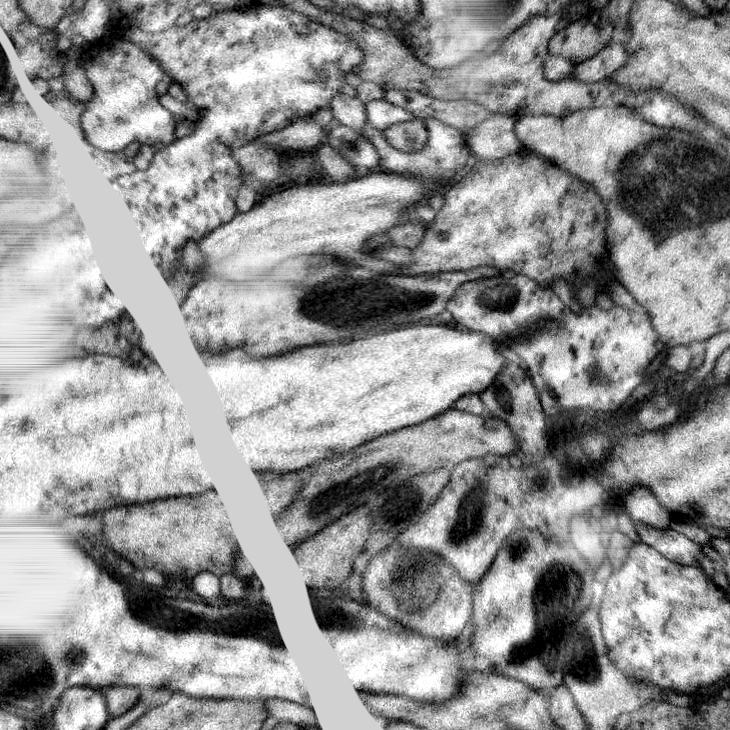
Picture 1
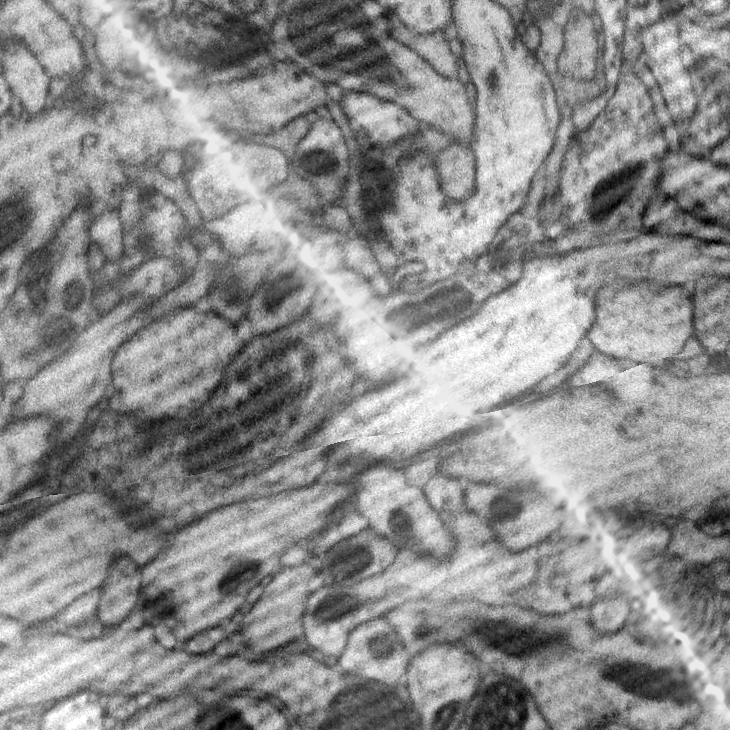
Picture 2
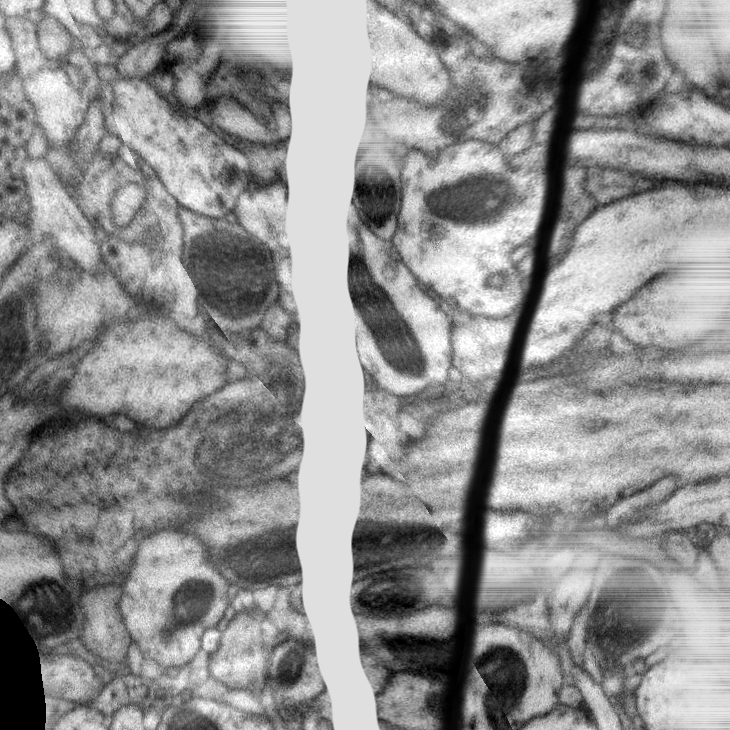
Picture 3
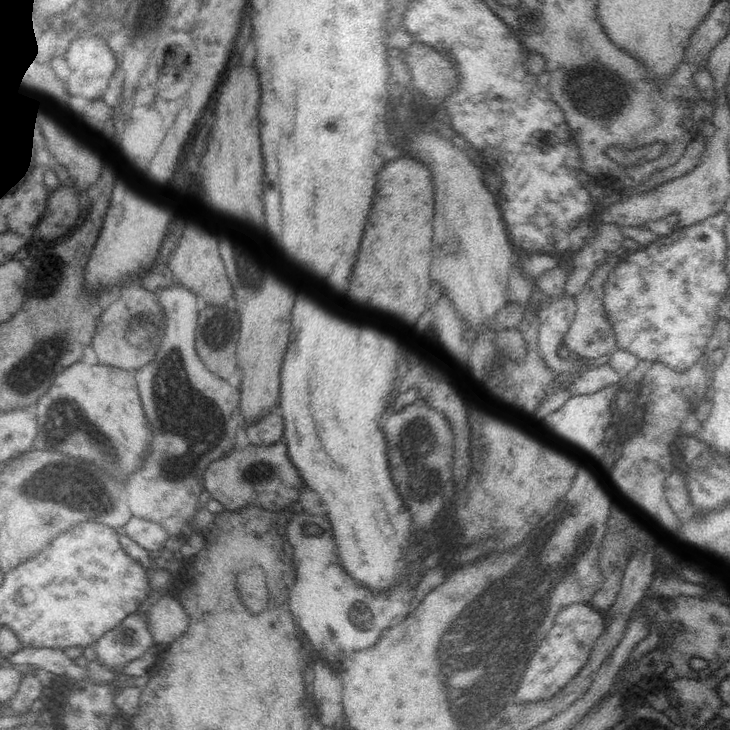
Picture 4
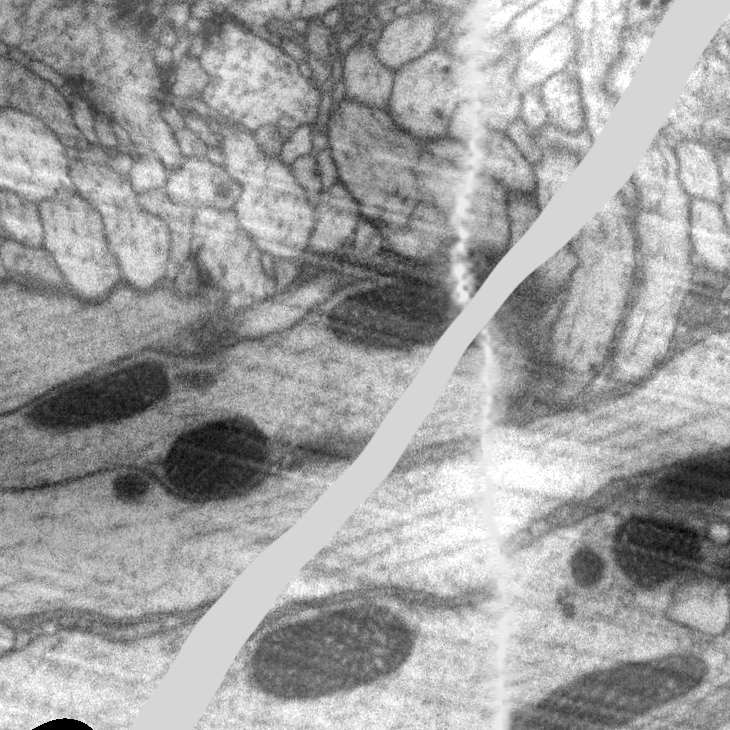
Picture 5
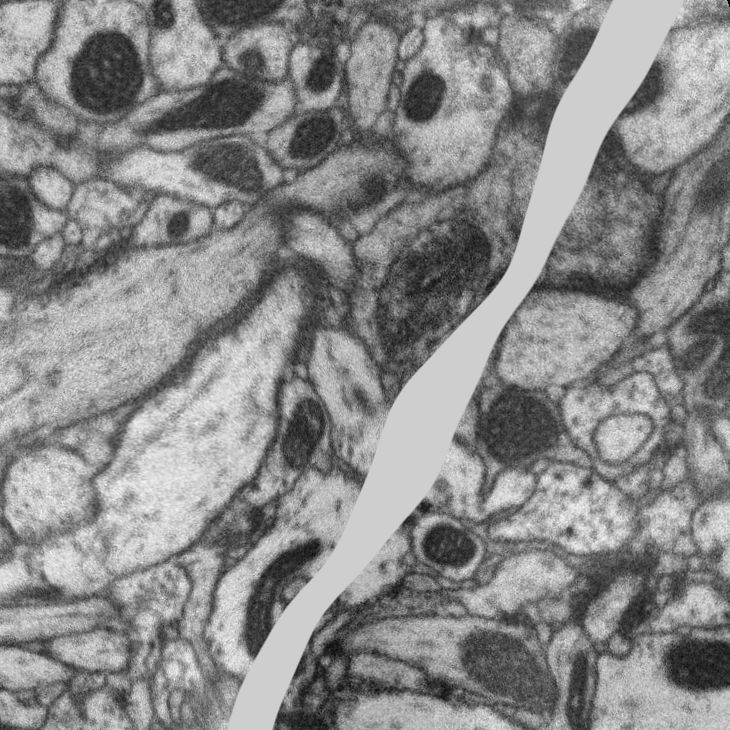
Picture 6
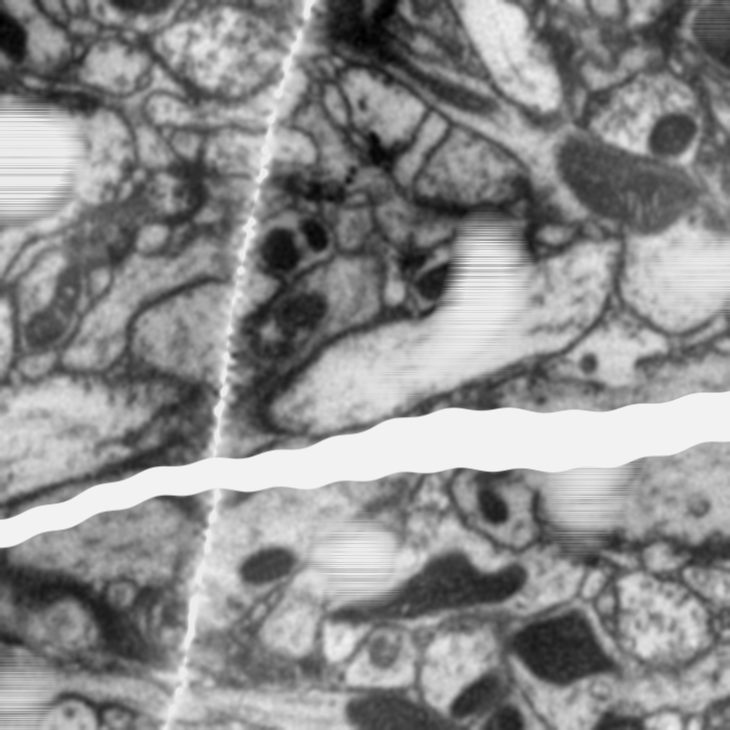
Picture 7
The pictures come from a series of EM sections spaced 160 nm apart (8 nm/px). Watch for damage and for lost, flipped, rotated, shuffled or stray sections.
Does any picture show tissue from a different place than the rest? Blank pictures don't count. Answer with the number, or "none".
5

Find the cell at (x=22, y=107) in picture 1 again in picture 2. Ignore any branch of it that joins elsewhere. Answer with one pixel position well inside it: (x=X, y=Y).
(x=37, y=170)

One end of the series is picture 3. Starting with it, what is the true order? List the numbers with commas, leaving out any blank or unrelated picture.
3, 6, 2, 7, 4, 1

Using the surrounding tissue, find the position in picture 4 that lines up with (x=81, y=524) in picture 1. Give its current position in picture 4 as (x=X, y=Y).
(x=242, y=100)

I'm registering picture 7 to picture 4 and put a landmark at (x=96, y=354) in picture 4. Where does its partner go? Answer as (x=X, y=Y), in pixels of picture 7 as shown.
(x=423, y=677)

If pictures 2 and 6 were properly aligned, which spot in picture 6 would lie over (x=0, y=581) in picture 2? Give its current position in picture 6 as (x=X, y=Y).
(x=700, y=77)

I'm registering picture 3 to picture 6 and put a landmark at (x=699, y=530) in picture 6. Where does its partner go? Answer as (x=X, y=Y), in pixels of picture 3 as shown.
(x=88, y=104)

